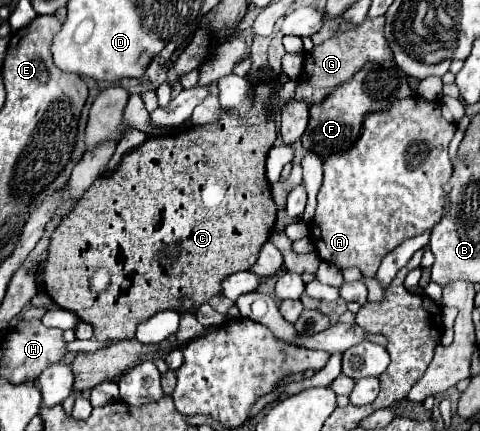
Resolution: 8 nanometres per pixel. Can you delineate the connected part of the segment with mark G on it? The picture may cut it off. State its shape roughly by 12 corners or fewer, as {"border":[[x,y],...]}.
{"border":[[383,17],[305,53],[295,99],[309,107],[365,63],[393,59]]}

